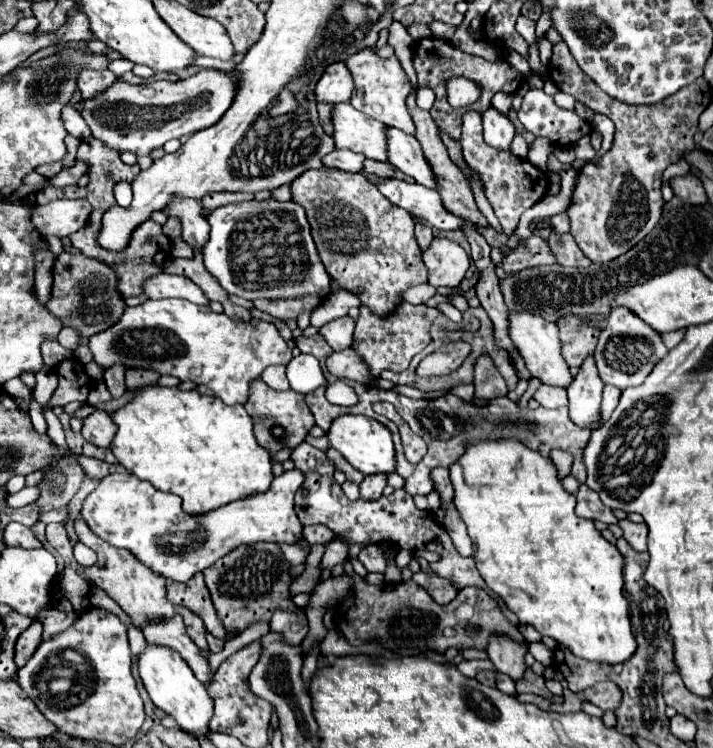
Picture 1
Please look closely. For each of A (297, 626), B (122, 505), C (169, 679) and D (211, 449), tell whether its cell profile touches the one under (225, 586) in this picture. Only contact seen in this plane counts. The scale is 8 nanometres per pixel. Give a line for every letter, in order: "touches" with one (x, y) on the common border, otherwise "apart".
A: touches (285, 611)
B: touches (236, 547)
C: apart
D: apart

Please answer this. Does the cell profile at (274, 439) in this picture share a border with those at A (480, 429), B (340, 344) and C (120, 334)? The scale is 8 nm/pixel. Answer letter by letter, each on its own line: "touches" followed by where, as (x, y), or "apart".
A: touches (309, 409)
B: apart
C: touches (248, 389)

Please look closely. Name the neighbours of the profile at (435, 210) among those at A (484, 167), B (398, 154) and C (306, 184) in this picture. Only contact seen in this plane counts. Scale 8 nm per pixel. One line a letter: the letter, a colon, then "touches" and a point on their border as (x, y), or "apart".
A: apart
B: touches (424, 185)
C: touches (394, 203)

